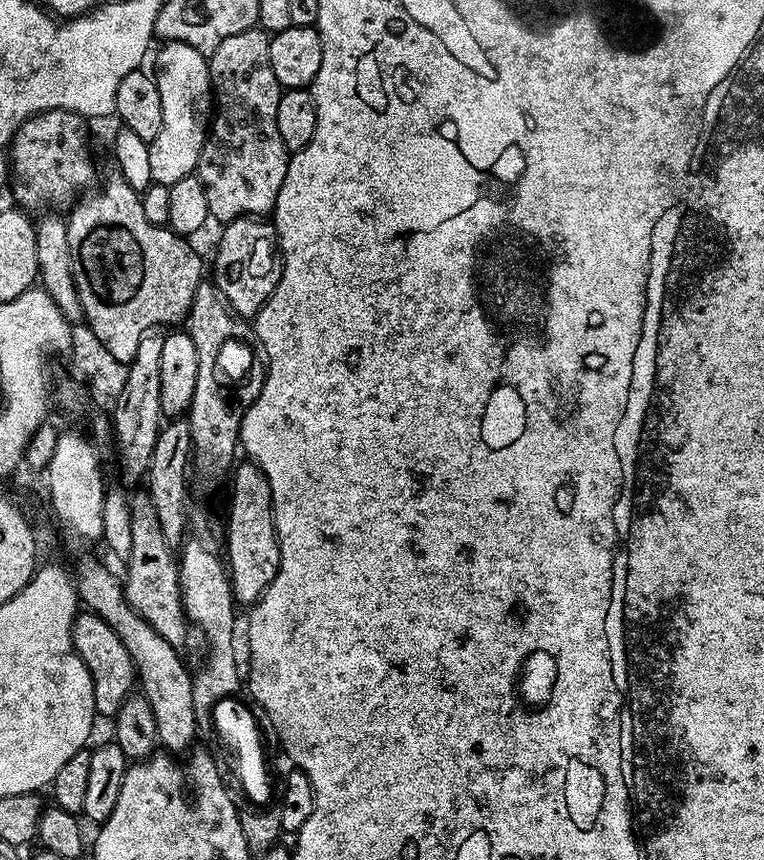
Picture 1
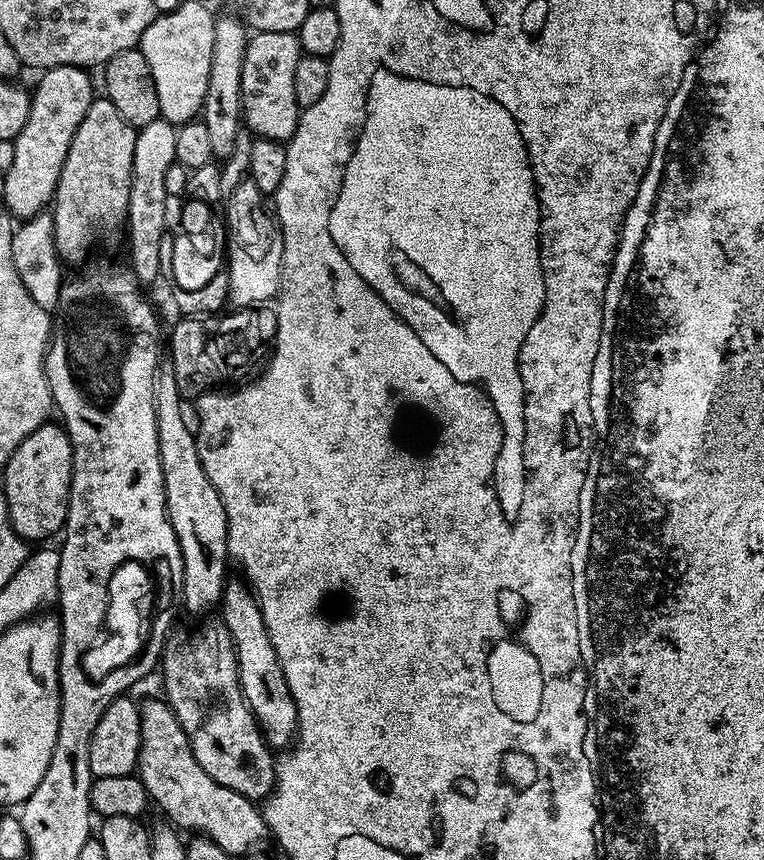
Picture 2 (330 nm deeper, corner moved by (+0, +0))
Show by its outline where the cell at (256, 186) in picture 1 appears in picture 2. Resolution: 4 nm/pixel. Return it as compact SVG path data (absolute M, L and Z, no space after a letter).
M252 32L248 37L246 58L242 62L242 117L247 131L261 140L279 140L287 142L296 133L302 109L294 98L294 69L298 67L300 37L295 32Z

